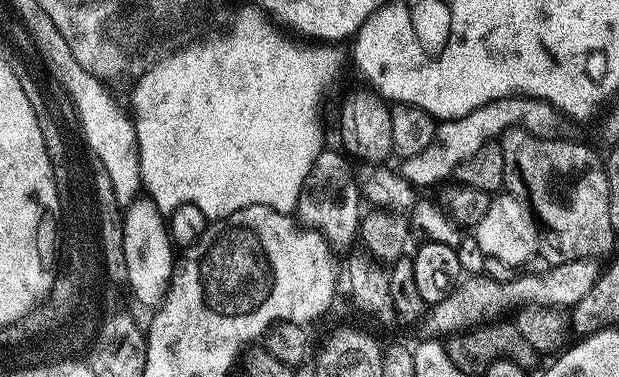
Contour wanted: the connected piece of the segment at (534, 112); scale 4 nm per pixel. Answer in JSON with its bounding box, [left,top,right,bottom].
[401,96,560,189]

